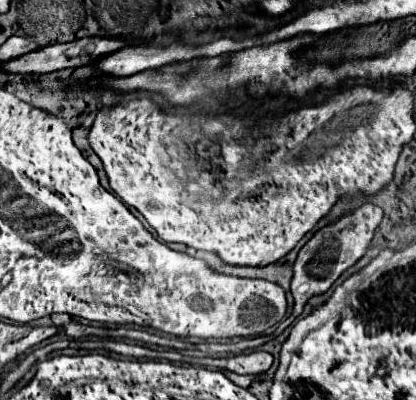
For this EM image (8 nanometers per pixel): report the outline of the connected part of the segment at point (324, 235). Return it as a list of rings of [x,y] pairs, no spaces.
[[[363,204],[361,208],[357,208],[355,212],[351,212],[351,216],[343,216],[337,224],[331,224],[331,226],[325,226],[323,230],[319,230],[307,244],[305,248],[299,252],[297,256],[297,262],[293,266],[293,282],[291,282],[291,294],[295,296],[295,308],[292,309],[289,316],[284,319],[278,329],[270,335],[260,335],[256,338],[241,338],[237,342],[199,342],[199,344],[189,344],[185,340],[179,340],[179,338],[165,338],[167,346],[169,348],[175,348],[175,350],[185,350],[185,348],[197,348],[197,350],[205,350],[209,354],[227,354],[227,352],[243,352],[247,348],[257,348],[266,342],[279,336],[286,328],[288,328],[297,316],[301,316],[307,300],[311,296],[319,296],[319,294],[325,294],[335,282],[337,278],[347,270],[351,268],[353,264],[357,264],[357,260],[361,260],[373,240],[373,234],[375,234],[375,228],[379,226],[383,218],[383,210],[373,206],[373,204]]]

